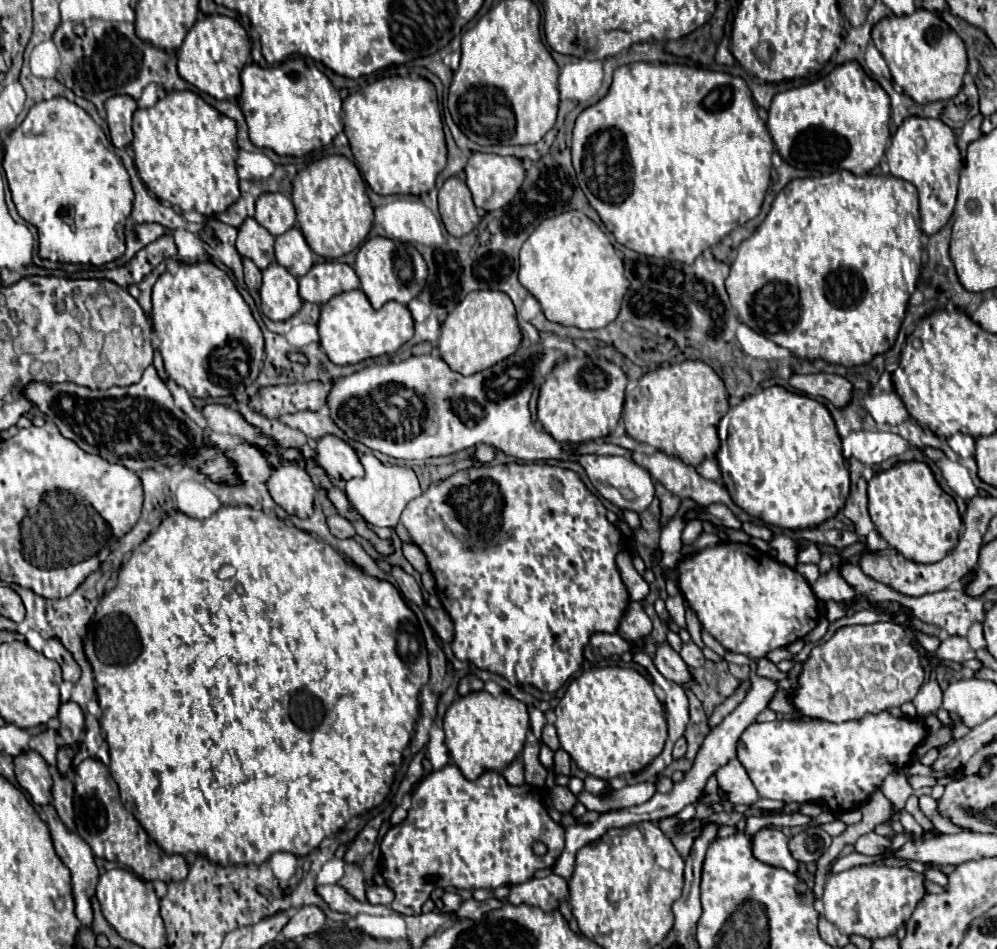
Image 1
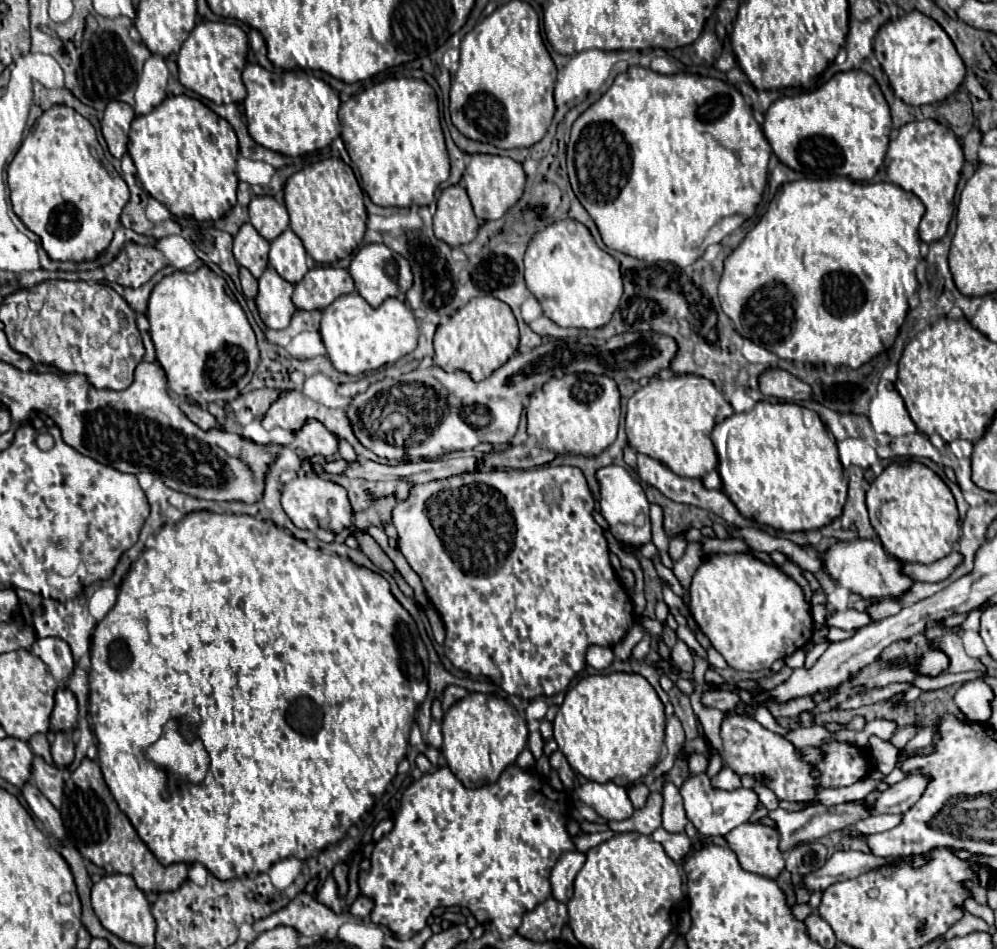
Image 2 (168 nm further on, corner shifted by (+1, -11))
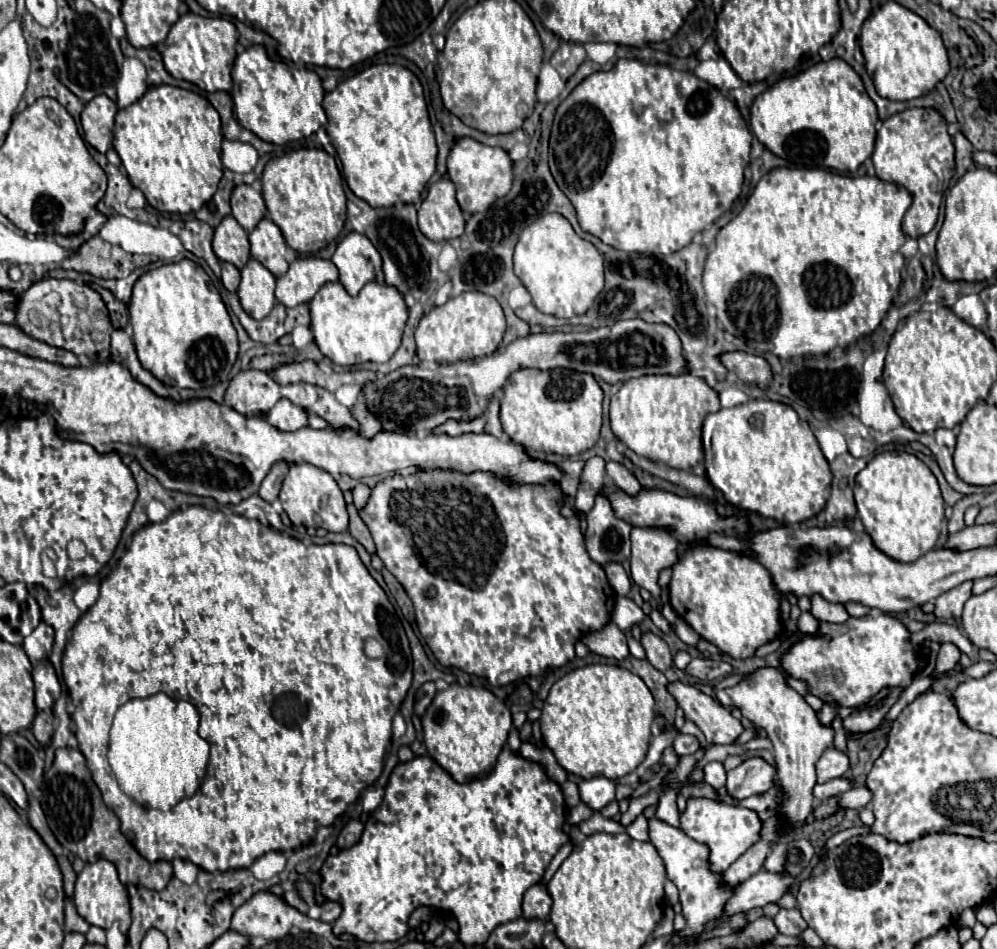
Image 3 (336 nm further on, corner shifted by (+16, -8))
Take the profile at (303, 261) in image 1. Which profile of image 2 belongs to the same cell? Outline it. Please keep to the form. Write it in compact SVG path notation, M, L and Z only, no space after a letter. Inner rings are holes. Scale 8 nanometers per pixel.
M287 229L275 241L271 241L269 263L289 283L299 283L307 273L307 253L301 239Z

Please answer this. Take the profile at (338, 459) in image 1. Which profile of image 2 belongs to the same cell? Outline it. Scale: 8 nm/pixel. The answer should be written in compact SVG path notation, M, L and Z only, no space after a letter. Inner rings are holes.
M309 421L301 431L295 433L295 439L291 447L299 453L301 459L311 459L315 455L321 455L327 463L339 461L339 447L337 437L329 433L319 421Z

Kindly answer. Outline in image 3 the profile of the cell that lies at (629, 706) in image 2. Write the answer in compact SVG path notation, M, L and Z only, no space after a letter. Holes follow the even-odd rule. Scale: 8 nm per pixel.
M590 664L584 668L576 668L564 674L560 680L556 680L554 686L550 688L548 698L544 700L540 716L544 744L554 752L558 764L566 772L580 778L606 776L610 780L626 776L628 772L636 770L636 766L644 760L652 738L650 732L652 722L654 722L654 698L648 686L642 682L642 678L626 668L608 664Z

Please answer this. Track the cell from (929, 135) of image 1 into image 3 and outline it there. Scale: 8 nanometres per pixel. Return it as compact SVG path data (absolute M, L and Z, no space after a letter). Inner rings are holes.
M910 108L884 120L878 130L876 148L872 154L876 176L884 182L900 184L910 192L912 206L902 220L902 230L910 238L924 236L934 228L942 202L940 182L936 174L928 168L928 160L936 156L938 160L948 162L948 170L954 170L954 144L946 128L948 124L936 108Z

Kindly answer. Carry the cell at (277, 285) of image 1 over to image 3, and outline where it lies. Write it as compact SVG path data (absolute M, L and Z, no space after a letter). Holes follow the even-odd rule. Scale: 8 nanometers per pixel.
M254 258L248 260L248 264L242 268L240 274L242 274L242 282L238 288L238 296L244 312L256 320L266 318L276 304L274 274Z

